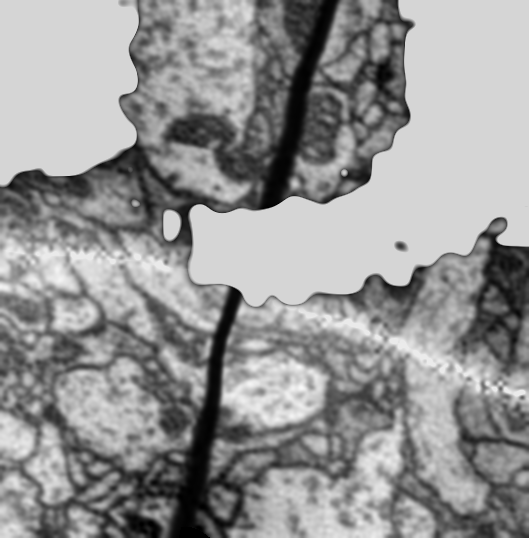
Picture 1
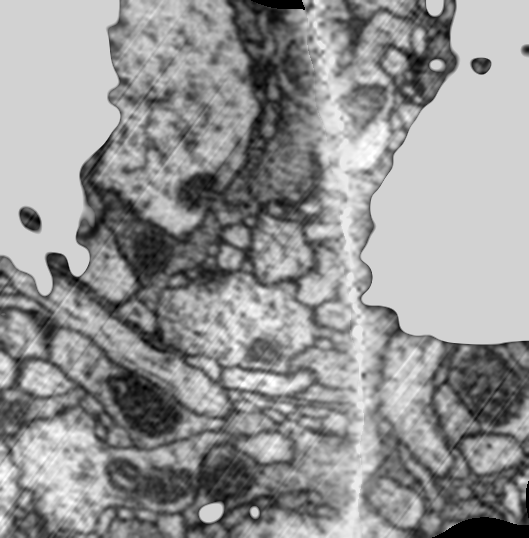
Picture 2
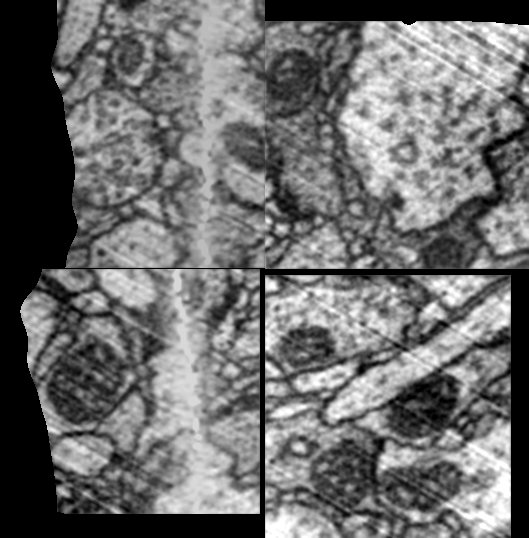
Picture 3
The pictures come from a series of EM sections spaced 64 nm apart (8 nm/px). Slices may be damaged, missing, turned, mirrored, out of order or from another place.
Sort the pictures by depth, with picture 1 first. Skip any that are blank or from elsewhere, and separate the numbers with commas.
1, 2, 3

